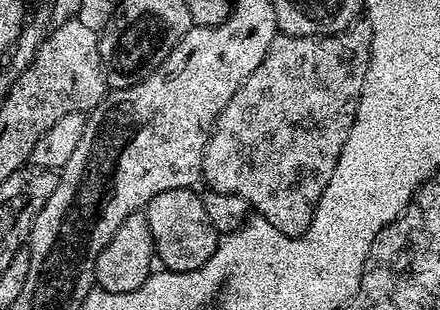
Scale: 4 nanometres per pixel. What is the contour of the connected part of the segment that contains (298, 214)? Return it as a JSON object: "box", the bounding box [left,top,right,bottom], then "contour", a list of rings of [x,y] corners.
{"box":[202,18,372,236],"contour":[[[366,18],[355,20],[343,32],[337,32],[331,36],[287,36],[285,34],[275,36],[264,62],[260,62],[260,66],[256,66],[256,70],[248,74],[240,90],[236,90],[236,94],[228,98],[228,106],[224,106],[224,110],[218,116],[218,121],[214,123],[213,130],[210,131],[210,141],[206,143],[202,159],[202,180],[204,184],[207,184],[205,187],[211,192],[220,194],[240,194],[240,198],[248,201],[251,209],[261,219],[272,222],[272,226],[276,226],[276,230],[280,230],[286,236],[306,235],[308,226],[314,217],[314,211],[318,209],[318,203],[324,194],[324,186],[328,186],[328,178],[332,178],[332,170],[336,170],[340,150],[344,150],[344,142],[354,125],[354,115],[358,112],[360,94],[370,69],[371,46],[372,30],[369,19]]]}

